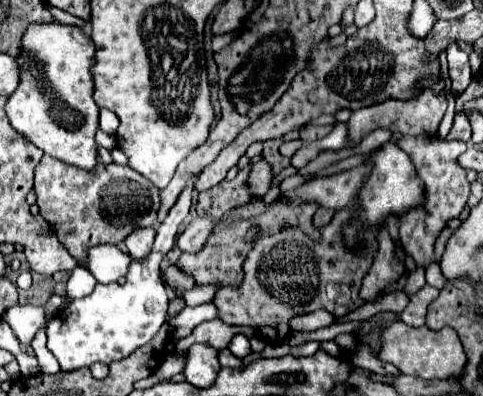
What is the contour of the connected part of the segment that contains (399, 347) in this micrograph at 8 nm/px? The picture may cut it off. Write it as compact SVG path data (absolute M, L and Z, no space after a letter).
M395 320L389 328L381 332L381 350L377 356L379 360L391 362L393 366L397 366L403 374L419 376L425 380L431 380L431 378L443 380L451 376L457 378L465 366L465 352L461 348L461 340L457 338L455 330L441 328L435 332L435 330L429 330L427 326L413 328L401 320Z

